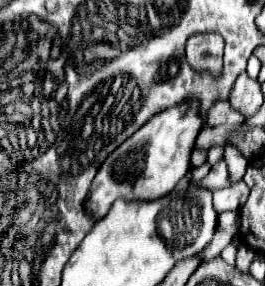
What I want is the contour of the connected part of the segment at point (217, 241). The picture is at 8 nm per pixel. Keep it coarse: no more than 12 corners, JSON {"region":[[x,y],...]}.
{"region":[[221,212],[201,262],[219,256],[239,228],[237,212]]}

